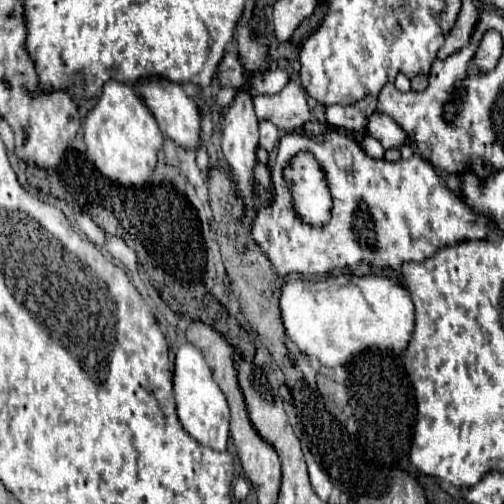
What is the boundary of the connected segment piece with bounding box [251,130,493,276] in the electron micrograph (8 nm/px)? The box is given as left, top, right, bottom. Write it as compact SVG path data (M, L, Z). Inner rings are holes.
M327 130L323 142L301 132L283 136L271 168L271 180L275 190L273 202L259 208L253 216L251 238L267 254L279 276L293 272L323 276L331 270L355 266L363 260L377 268L391 268L399 272L403 262L423 262L445 244L451 246L461 240L481 240L493 230L485 218L473 214L465 206L463 198L445 186L435 168L419 154L397 162L389 162L385 158L375 160L341 130ZM299 150L311 150L319 158L323 170L327 170L333 212L331 222L321 228L307 226L295 218L295 212L291 210L291 194L287 194L287 186L283 186L283 166L287 164L287 158ZM359 204L367 208L361 212L369 214L373 220L375 250L373 246L361 246L357 242L353 216L359 212Z

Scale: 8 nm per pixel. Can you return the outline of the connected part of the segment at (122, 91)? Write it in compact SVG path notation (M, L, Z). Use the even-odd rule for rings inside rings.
M107 80L95 108L85 118L87 156L97 170L123 186L141 186L157 168L157 154L163 148L163 132L143 98L131 84Z

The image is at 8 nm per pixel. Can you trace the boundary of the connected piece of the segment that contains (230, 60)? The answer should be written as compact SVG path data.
M231 40L225 48L225 56L217 66L217 78L221 88L239 88L239 82L243 82L243 72L239 70L235 40Z

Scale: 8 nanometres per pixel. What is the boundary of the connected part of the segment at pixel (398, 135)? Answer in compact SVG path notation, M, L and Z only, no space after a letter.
M373 112L367 118L367 132L373 138L379 138L383 148L399 148L407 142L407 134L403 134L399 124L381 112Z

